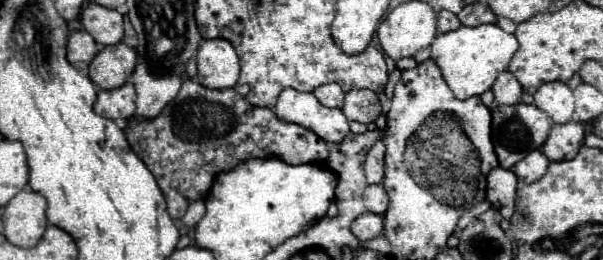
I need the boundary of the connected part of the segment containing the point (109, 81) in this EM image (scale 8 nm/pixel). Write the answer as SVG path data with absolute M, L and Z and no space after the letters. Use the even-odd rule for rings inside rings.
M125 42L103 46L89 66L89 76L99 88L125 84L137 66L137 52Z

